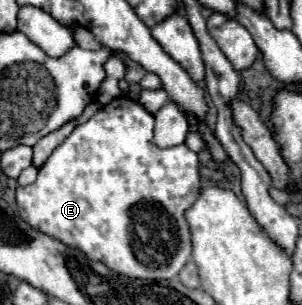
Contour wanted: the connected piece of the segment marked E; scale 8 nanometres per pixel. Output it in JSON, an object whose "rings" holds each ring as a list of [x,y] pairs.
{"rings":[[[126,95],[110,101],[54,149],[32,185],[18,187],[20,217],[34,229],[80,249],[92,261],[102,261],[120,275],[156,281],[176,277],[192,253],[184,211],[200,191],[198,155],[186,145],[160,149],[154,145],[153,137],[154,116],[138,101]]]}

